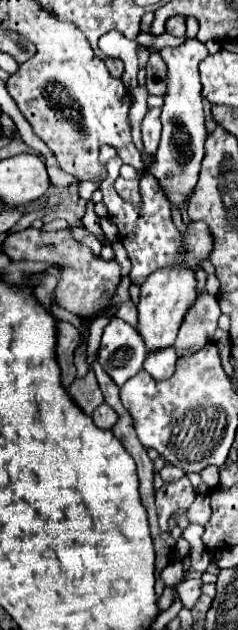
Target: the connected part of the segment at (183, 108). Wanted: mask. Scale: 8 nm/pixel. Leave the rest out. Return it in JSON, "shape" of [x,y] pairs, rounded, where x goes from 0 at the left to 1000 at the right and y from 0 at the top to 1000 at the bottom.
{"shape":[[[782,62],[748,75],[681,75],[672,90],[689,94],[697,113],[697,148],[681,167],[681,221],[655,240],[655,256],[630,275],[672,287],[697,313],[765,329],[782,306],[824,297],[840,259],[857,249],[857,224],[866,224],[866,202],[857,202],[857,167],[849,167],[849,135],[832,103],[874,87],[874,78],[832,62]]]}

